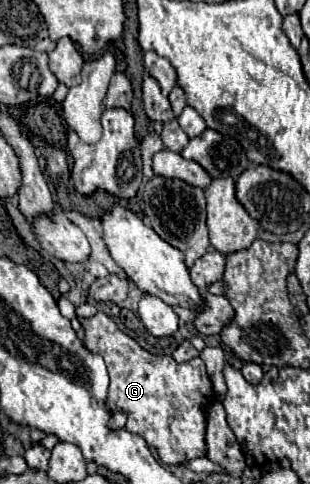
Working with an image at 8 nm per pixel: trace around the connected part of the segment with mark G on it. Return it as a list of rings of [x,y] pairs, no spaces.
[[[101,311],[91,319],[79,319],[79,323],[85,329],[85,347],[105,359],[111,379],[105,405],[109,411],[127,413],[125,429],[141,435],[165,465],[181,465],[183,461],[203,457],[207,453],[205,413],[209,403],[217,401],[205,363],[199,357],[187,363],[175,363],[171,357],[151,355]]]

